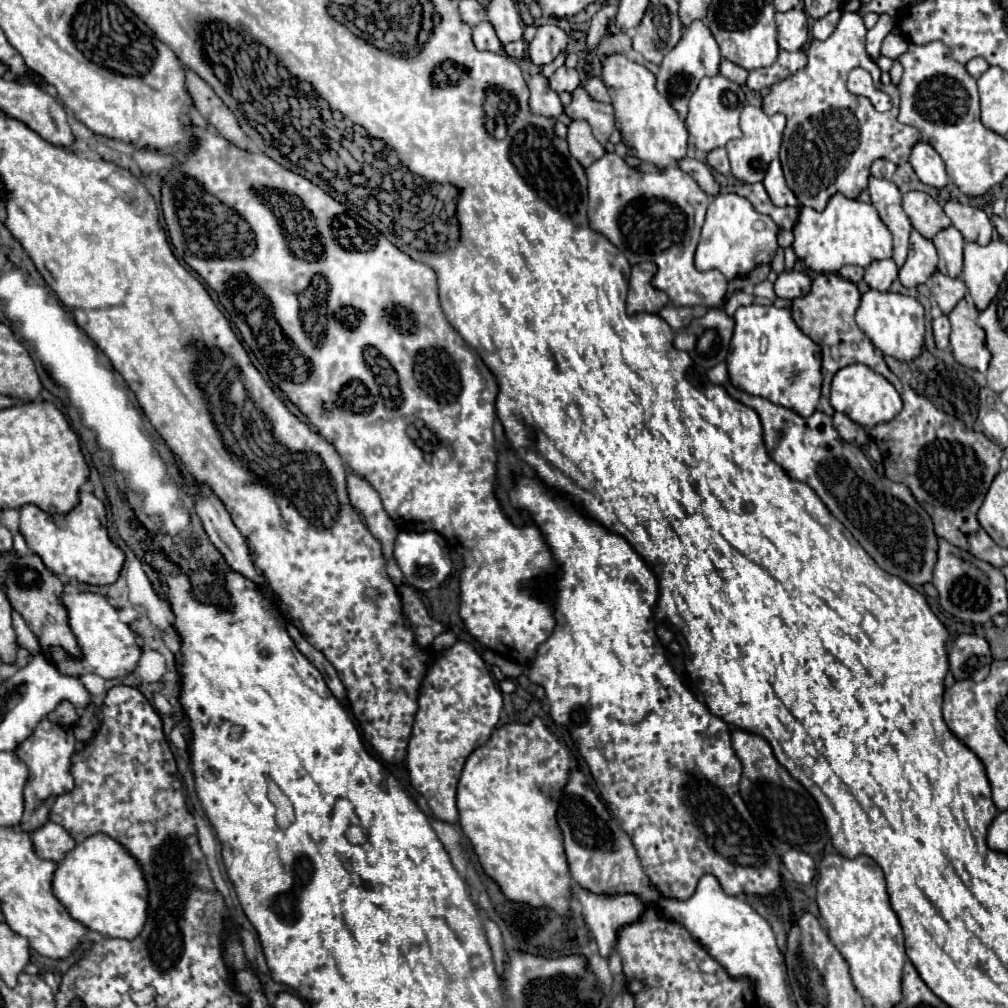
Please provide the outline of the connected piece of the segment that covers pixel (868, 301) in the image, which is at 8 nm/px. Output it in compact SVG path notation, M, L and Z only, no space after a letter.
M868 289L860 297L860 307L856 311L856 323L884 355L892 355L900 361L910 361L922 349L922 343L924 343L924 307L914 297L890 293L890 291L882 293L876 289Z

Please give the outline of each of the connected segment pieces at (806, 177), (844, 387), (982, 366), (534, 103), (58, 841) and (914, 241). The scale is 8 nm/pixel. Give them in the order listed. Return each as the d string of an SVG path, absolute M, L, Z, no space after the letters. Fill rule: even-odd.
M844 13L836 31L826 41L814 39L808 47L806 67L796 71L796 75L790 75L788 79L782 79L780 83L772 85L770 93L762 101L762 109L766 115L772 115L772 113L786 115L786 129L784 129L784 139L782 139L782 149L780 149L780 163L784 169L784 177L788 179L788 187L794 191L800 205L812 207L816 211L822 211L826 207L828 199L836 191L840 191L844 197L856 199L860 195L860 191L866 189L868 177L870 177L870 165L876 159L888 159L896 165L906 163L910 157L912 145L922 139L922 135L920 135L920 131L916 131L916 127L908 127L898 121L898 87L882 85L880 67L866 53L866 27L858 13ZM854 67L868 69L874 79L874 87L880 91L886 91L892 97L894 107L890 111L878 113L872 107L870 99L848 91L846 81L848 81L848 73Z
M860 363L848 365L834 375L830 389L830 403L836 411L846 413L852 421L856 421L862 427L874 427L882 421L890 421L902 411L902 399L894 389L894 385L876 371L872 371L870 367Z
M966 295L960 303L956 303L956 307L948 313L948 319L952 323L950 345L956 361L964 367L986 373L986 367L990 363L990 351L986 347L986 333L976 323L978 309L972 297Z
M532 75L528 81L530 87L530 111L534 115L544 115L550 119L558 119L564 113L564 107L560 103L558 93L554 93L548 85L548 79L538 75Z
M48 821L44 827L34 831L32 843L38 857L52 859L56 863L60 863L64 855L72 851L72 847L76 847L76 841L70 837L70 833L52 821Z
M912 231L908 259L900 269L902 285L916 287L924 283L936 271L936 263L938 263L938 255L936 255L934 243L924 235L920 235L918 231Z

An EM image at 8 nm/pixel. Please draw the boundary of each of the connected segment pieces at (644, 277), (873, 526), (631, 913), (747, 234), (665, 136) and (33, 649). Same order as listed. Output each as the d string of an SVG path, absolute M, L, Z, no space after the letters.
M650 261L638 263L632 267L628 301L626 301L628 315L640 313L640 311L658 313L664 305L668 305L668 295L652 285L654 273L656 273L656 265Z
M724 363L712 367L708 371L708 379L722 385L728 395L752 407L760 415L768 455L792 479L808 483L830 513L854 535L854 539L884 571L904 579L908 585L924 585L932 581L938 551L938 535L934 531L932 517L920 507L920 503L916 503L916 497L904 483L878 475L858 447L844 443L832 425L832 417L820 411L810 417L802 417L768 399L748 395L730 383Z
M574 889L572 895L582 903L582 915L604 957L614 947L618 927L636 921L644 911L644 903L636 895L594 895L584 889Z
M720 193L708 205L706 221L702 225L700 243L696 249L696 269L720 271L728 281L734 277L742 277L752 271L756 265L770 263L776 255L778 241L776 241L778 225L758 211L754 211L752 203L736 193Z
M612 53L602 59L600 79L608 87L612 97L612 107L616 115L616 127L622 133L622 141L626 143L630 155L654 163L660 169L674 165L678 159L686 155L688 147L688 131L678 113L670 107L670 103L656 91L656 77L640 63L630 61L626 55Z
M14 611L12 615L14 619L14 631L16 631L16 637L18 637L18 645L28 649L32 655L38 655L40 653L40 645L38 645L38 639L34 637L34 633L28 629L28 625L24 623L24 619Z

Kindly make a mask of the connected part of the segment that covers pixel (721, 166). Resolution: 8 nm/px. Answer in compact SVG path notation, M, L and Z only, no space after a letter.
M718 147L718 149L710 151L708 157L706 157L706 161L718 173L722 173L722 175L728 175L730 173L730 161L728 161L728 153L726 153L724 147Z

